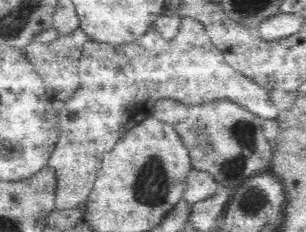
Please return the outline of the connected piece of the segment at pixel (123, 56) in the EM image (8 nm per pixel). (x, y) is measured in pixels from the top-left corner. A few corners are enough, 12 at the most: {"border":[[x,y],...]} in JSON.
{"border":[[202,23],[88,40],[48,159],[85,207],[122,134],[164,99],[280,110]]}

